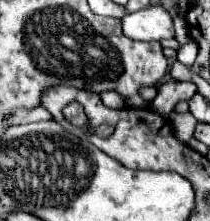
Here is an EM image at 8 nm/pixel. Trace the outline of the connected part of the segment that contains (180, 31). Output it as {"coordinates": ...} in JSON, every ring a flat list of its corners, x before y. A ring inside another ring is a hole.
{"coordinates":[[175,16,173,18,174,22,174,30,175,30,175,38,177,39,178,42,181,44,185,44,186,42,190,41,191,37,189,35,189,28,187,25,187,22,179,18,178,16],[187,34,187,39,186,38]]}

